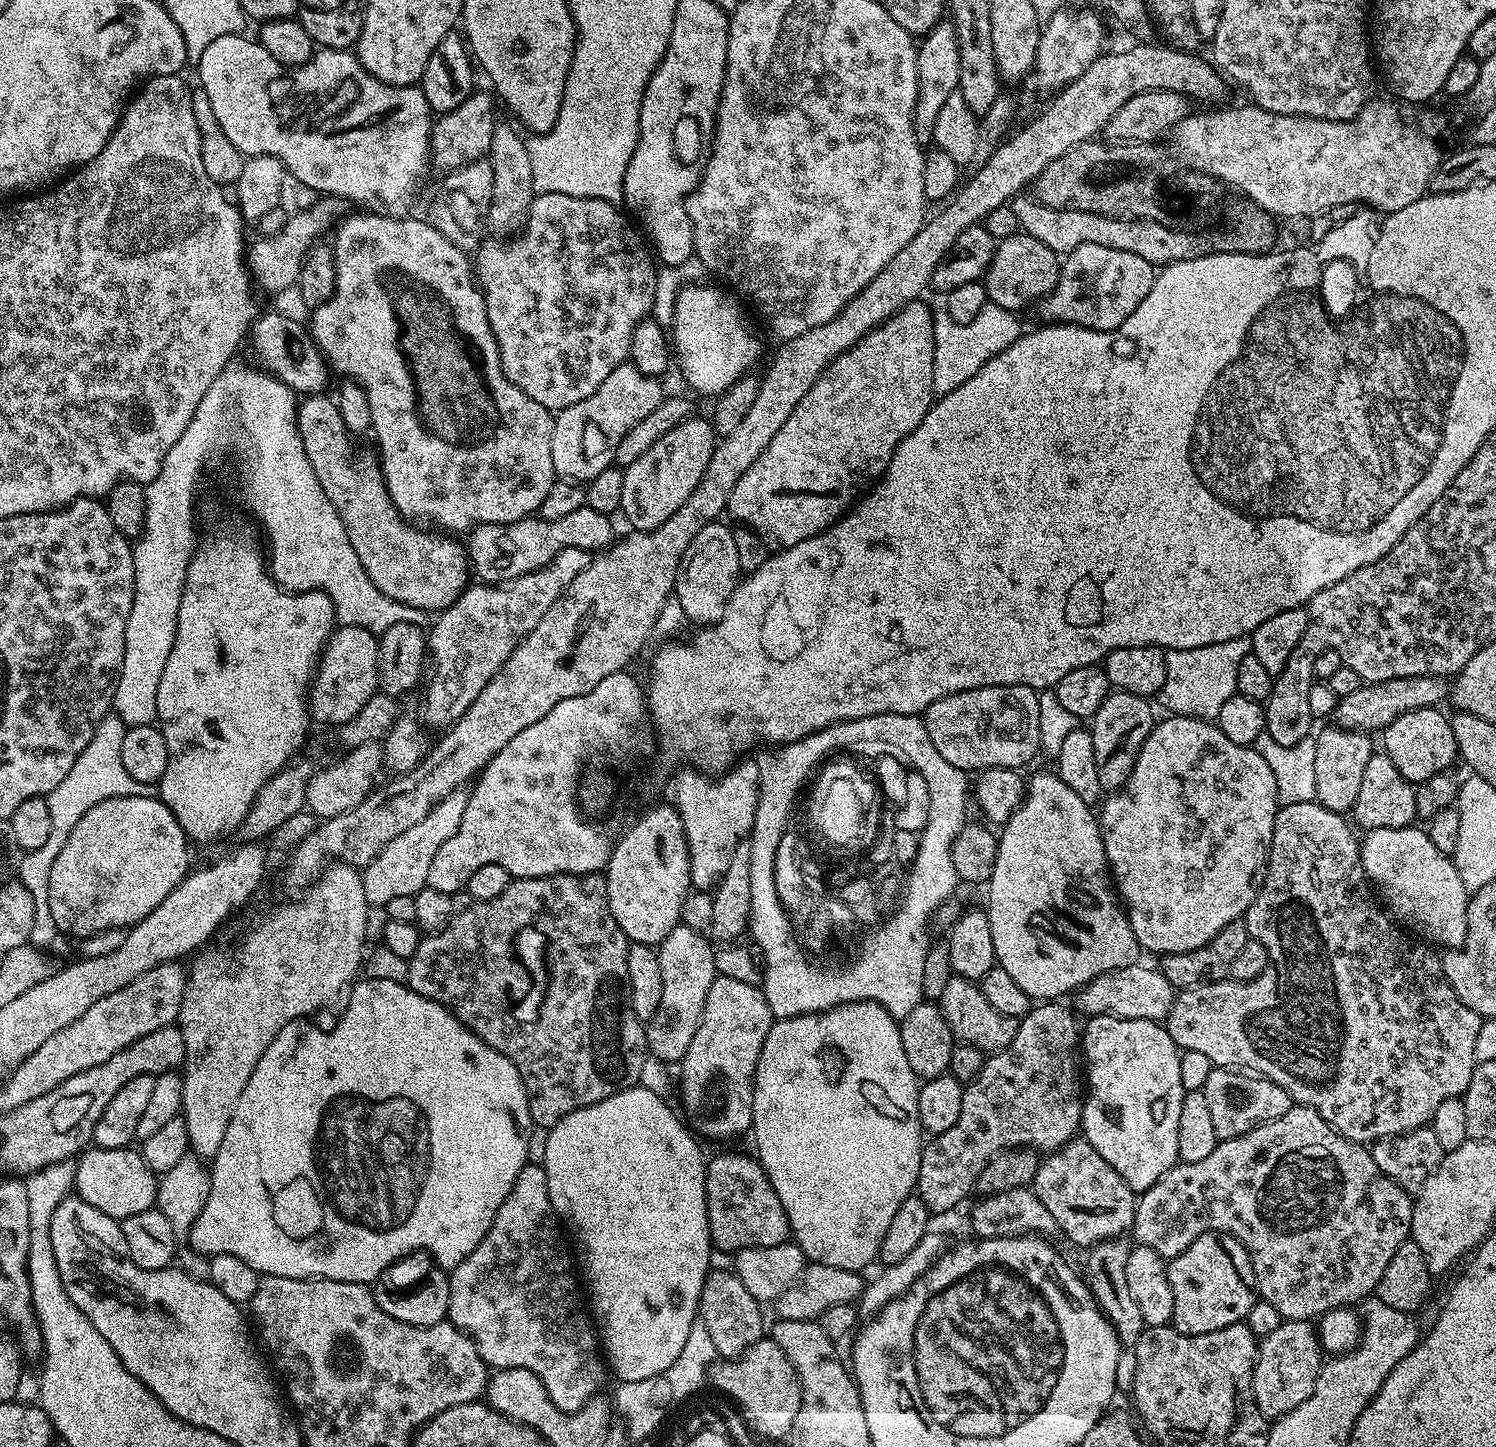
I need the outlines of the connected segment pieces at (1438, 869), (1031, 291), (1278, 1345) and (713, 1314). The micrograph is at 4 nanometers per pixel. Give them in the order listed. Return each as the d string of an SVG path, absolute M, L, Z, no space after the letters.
M1416 827L1371 829L1360 845L1364 875L1382 900L1384 895L1383 903L1397 921L1413 924L1422 935L1429 936L1424 938L1441 949L1459 950L1466 938L1470 894L1462 886L1462 878L1458 878L1455 859L1440 852L1423 827Z
M1019 232L1003 238L997 243L994 258L984 275L988 299L1003 309L1020 312L1028 302L1035 303L1052 292L1060 277L1060 265L1059 255L1033 235Z
M1285 1320L1274 1334L1263 1337L1256 1350L1256 1365L1252 1375L1252 1398L1256 1409L1266 1418L1290 1414L1314 1390L1322 1367L1322 1349L1318 1328L1307 1320Z
M709 1271L700 1295L698 1318L709 1331L716 1353L721 1359L736 1359L751 1345L763 1339L766 1324L764 1328L761 1308L761 1303L742 1285L733 1271Z

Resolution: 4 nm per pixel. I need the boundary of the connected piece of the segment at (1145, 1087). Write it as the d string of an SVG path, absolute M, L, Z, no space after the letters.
M1093 1016L1087 1023L1088 1025L1083 1025L1082 1028L1082 1056L1083 1059L1084 1056L1088 1059L1086 1095L1083 1097L1084 1113L1080 1119L1082 1136L1083 1139L1090 1142L1090 1146L1094 1146L1094 1150L1098 1150L1098 1154L1102 1154L1102 1158L1106 1162L1110 1162L1110 1166L1114 1170L1118 1170L1118 1174L1124 1179L1126 1186L1130 1186L1133 1192L1139 1194L1145 1192L1150 1186L1154 1186L1154 1182L1158 1182L1158 1178L1166 1175L1180 1159L1178 1154L1178 1114L1182 1111L1182 1098L1185 1094L1182 1078L1178 1071L1181 1049L1177 1048L1176 1043L1170 1038L1167 1027L1155 1020L1131 1020L1130 1018L1118 1018L1117 1016Z

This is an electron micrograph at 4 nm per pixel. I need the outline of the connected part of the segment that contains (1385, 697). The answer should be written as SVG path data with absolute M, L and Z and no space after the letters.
M1415 676L1414 678L1390 678L1386 682L1364 682L1354 694L1339 697L1336 702L1334 720L1341 728L1350 728L1353 732L1369 734L1383 733L1394 718L1406 714L1415 708L1435 708L1445 703L1450 692L1450 684L1443 676Z

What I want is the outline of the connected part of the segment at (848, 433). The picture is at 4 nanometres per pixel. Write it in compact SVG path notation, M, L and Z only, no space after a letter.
M919 298L902 306L884 324L878 325L865 334L852 348L834 358L810 390L803 395L802 400L794 406L790 418L786 418L786 423L783 424L782 430L778 430L778 434L774 434L774 438L770 438L770 446L766 446L766 450L762 450L762 454L758 454L754 466L750 466L750 470L746 470L746 474L742 474L742 478L738 478L738 483L734 485L734 491L730 493L730 502L726 509L727 515L729 517L732 515L736 522L749 528L758 538L762 538L762 542L768 545L769 549L779 550L798 546L798 542L806 542L806 538L817 536L819 532L826 531L829 526L836 523L845 512L857 503L861 493L884 475L884 471L888 469L890 458L896 447L902 442L902 438L911 434L918 426L918 422L922 422L922 418L926 418L926 414L934 403L932 387L934 386L934 322L936 316L923 302L924 300Z

